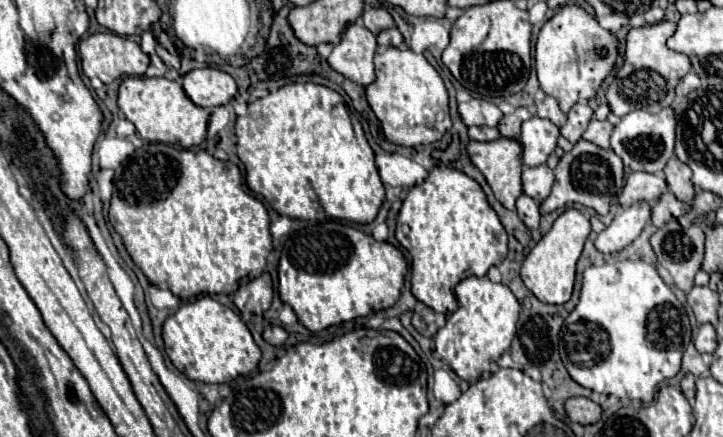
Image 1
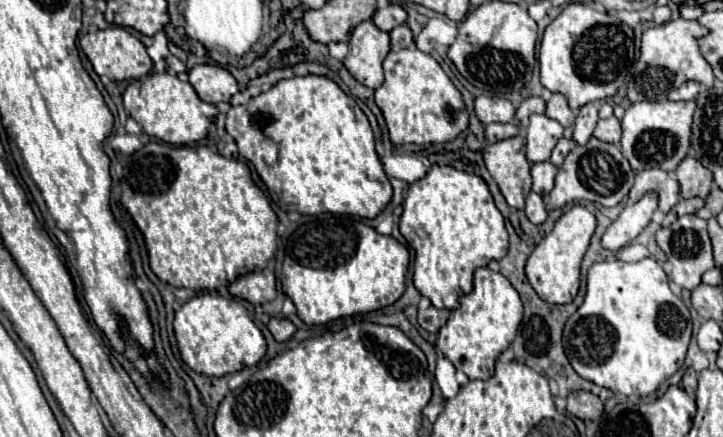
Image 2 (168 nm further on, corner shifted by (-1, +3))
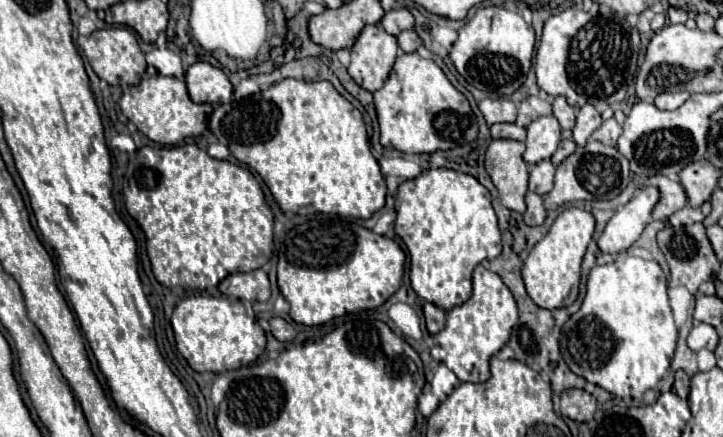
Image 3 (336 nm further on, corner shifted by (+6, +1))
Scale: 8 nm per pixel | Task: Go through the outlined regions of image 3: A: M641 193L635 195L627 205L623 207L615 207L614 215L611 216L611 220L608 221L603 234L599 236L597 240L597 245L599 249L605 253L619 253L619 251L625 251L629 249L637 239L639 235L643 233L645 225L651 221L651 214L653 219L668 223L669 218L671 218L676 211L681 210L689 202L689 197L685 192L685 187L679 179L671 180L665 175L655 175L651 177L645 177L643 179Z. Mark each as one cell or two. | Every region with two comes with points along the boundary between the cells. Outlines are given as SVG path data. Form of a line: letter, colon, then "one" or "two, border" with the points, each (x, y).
A: two, border (643, 186), (654, 185), (660, 193), (659, 200), (652, 208), (652, 213)

